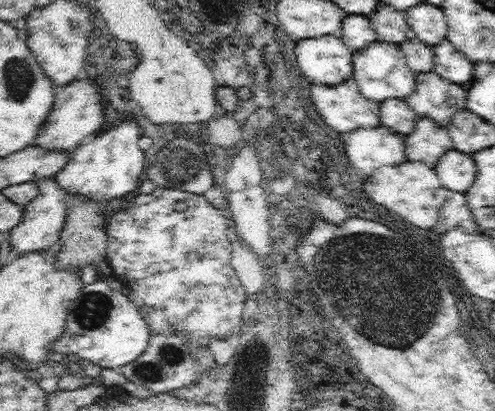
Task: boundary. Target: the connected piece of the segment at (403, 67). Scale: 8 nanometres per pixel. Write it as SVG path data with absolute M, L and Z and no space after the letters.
M377 40L365 48L353 51L352 76L360 93L369 100L387 100L387 98L404 99L415 88L416 72L409 68L403 50L397 43Z

